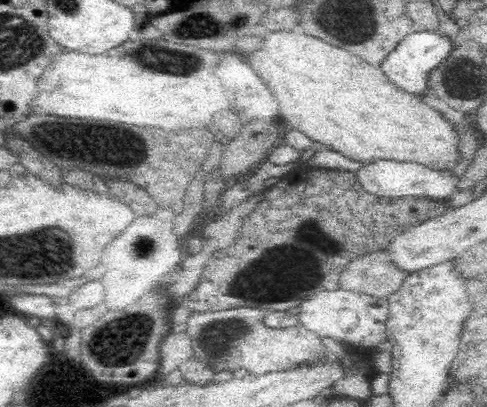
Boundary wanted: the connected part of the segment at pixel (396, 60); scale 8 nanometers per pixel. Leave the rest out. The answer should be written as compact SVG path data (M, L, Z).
M420 29L404 36L404 39L391 51L381 65L383 72L400 89L421 97L430 93L430 72L442 64L450 55L454 43L448 35L442 34L443 30Z

